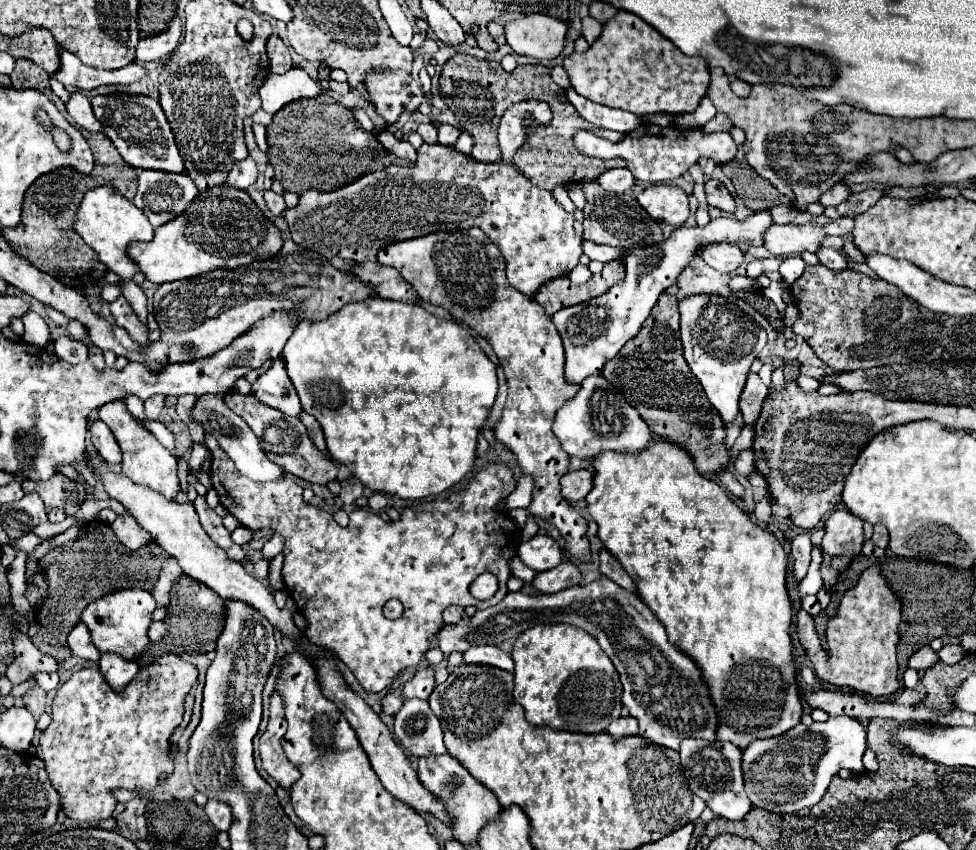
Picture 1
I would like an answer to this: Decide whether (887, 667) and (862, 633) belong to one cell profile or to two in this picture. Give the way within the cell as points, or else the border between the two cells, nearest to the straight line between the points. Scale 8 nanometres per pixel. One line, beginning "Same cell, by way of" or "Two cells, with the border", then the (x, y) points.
Same cell, by way of (877, 647)

